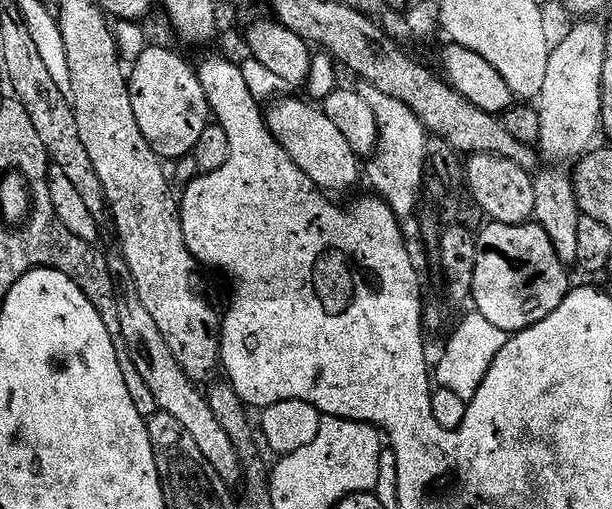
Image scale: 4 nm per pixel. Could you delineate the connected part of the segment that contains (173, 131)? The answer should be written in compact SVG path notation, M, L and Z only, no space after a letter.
M149 46L143 54L139 54L137 60L132 61L127 79L131 106L135 110L135 122L139 122L139 130L143 130L143 138L147 138L151 150L155 150L155 154L165 162L176 162L190 155L203 135L203 130L211 123L209 103L203 94L203 86L199 82L194 65L189 65L179 53L172 52L169 48Z

